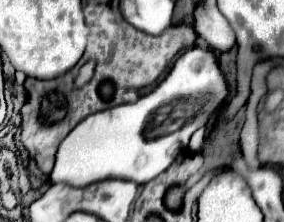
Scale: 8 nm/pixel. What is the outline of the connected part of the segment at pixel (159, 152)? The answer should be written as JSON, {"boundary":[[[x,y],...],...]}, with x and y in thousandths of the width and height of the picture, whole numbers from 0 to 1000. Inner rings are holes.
{"boundary":[[[676,212],[655,248],[627,257],[585,356],[521,428],[472,464],[430,464],[324,509],[282,545],[204,662],[183,824],[211,815],[261,842],[303,842],[359,806],[451,806],[507,833],[613,734],[613,716],[662,662],[676,599],[732,554],[739,518],[796,455],[796,437],[803,383],[761,248]],[[620,446],[718,446],[725,500],[676,518],[676,545],[648,545],[620,572],[620,536],[599,527],[599,509],[563,509],[563,491],[585,491],[585,473]]]}

